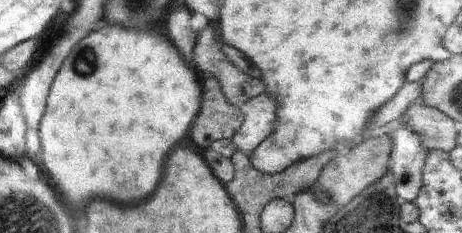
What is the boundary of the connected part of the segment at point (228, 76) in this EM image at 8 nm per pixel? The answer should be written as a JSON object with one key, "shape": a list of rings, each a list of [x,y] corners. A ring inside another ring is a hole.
{"shape":[[[206,26],[196,40],[194,46],[194,66],[202,74],[214,76],[220,84],[224,98],[228,104],[242,105],[250,98],[254,98],[264,92],[264,84],[252,76],[246,76],[238,72],[220,52],[218,40],[212,26]]]}

